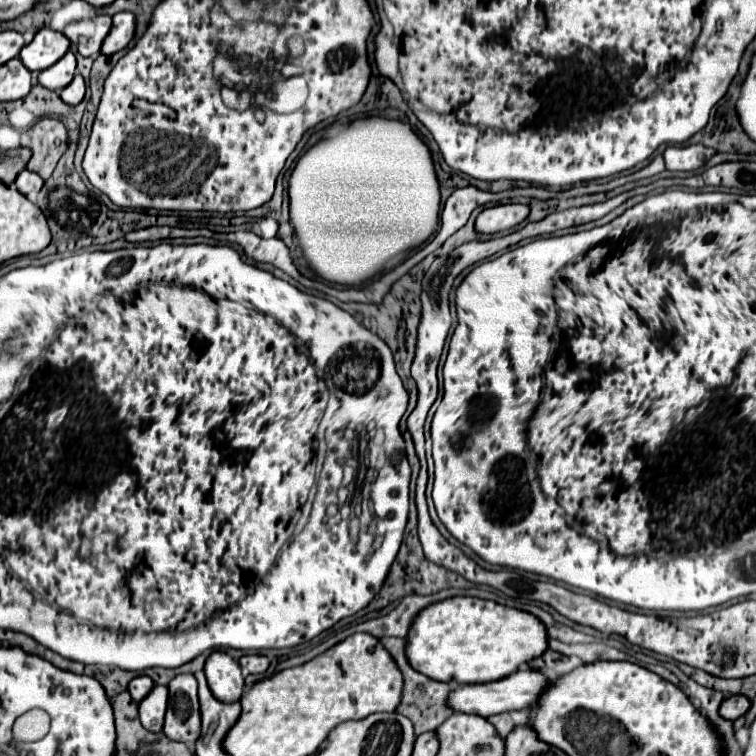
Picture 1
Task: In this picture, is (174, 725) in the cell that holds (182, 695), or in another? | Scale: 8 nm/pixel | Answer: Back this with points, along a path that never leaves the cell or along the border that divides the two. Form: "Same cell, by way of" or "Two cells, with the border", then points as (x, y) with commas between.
Same cell, by way of (182, 710)

